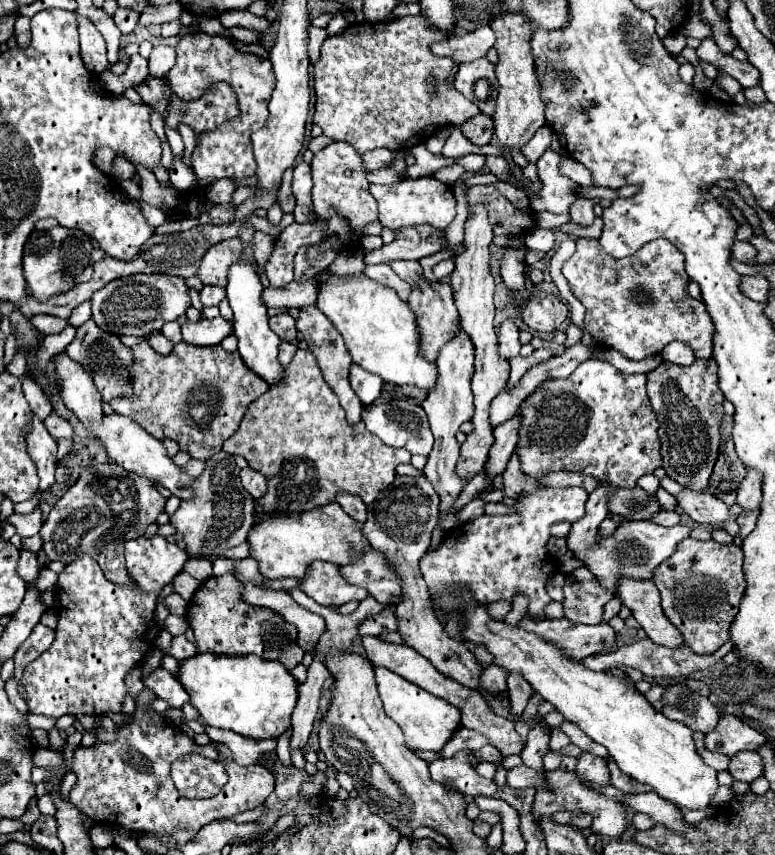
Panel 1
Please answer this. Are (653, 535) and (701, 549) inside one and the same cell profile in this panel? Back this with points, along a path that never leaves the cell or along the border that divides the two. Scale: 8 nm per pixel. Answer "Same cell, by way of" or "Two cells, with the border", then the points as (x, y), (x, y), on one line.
Two cells, with the border (651, 580), (654, 570), (676, 552), (678, 544), (684, 538), (690, 537)

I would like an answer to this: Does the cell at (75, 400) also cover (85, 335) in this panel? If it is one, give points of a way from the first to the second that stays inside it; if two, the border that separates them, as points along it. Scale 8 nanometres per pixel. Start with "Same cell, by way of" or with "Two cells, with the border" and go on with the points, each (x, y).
Two cells, with the border (65, 351), (73, 361), (79, 362), (86, 370), (89, 370), (103, 400)

